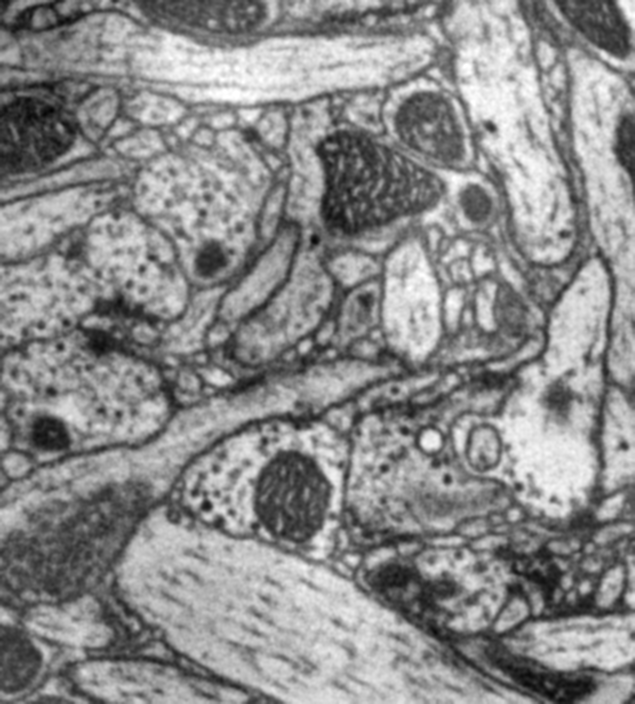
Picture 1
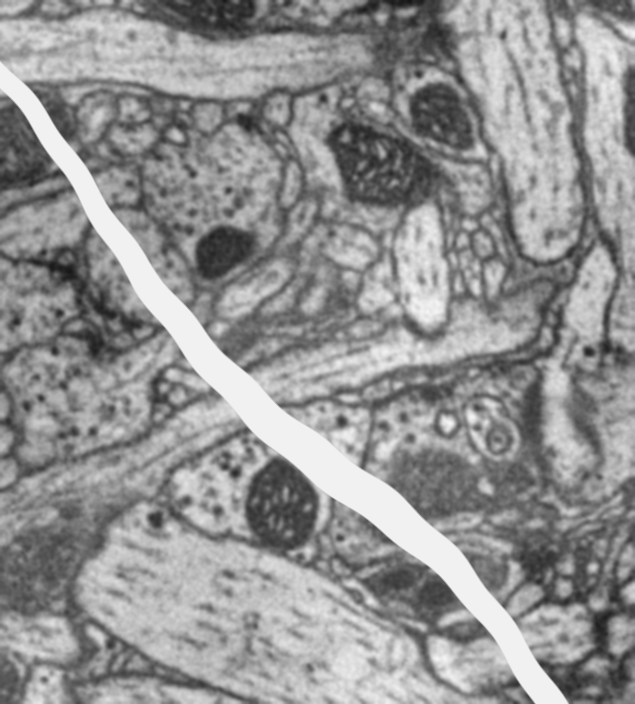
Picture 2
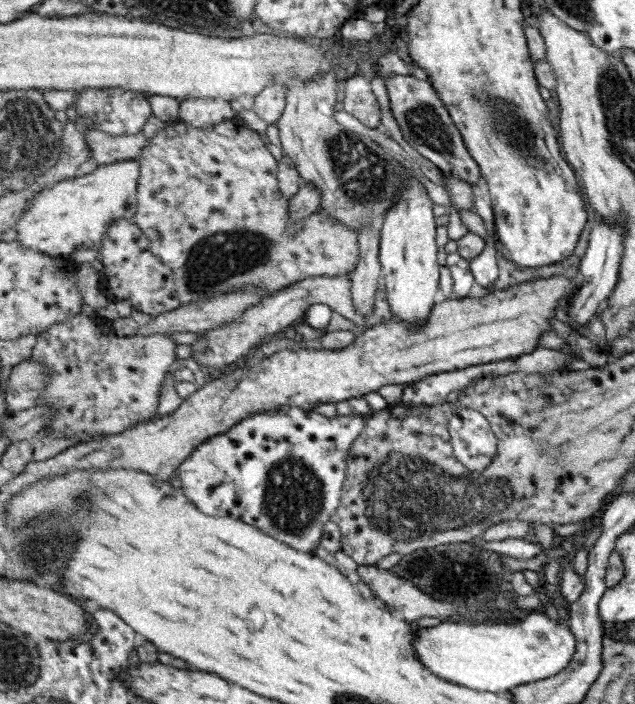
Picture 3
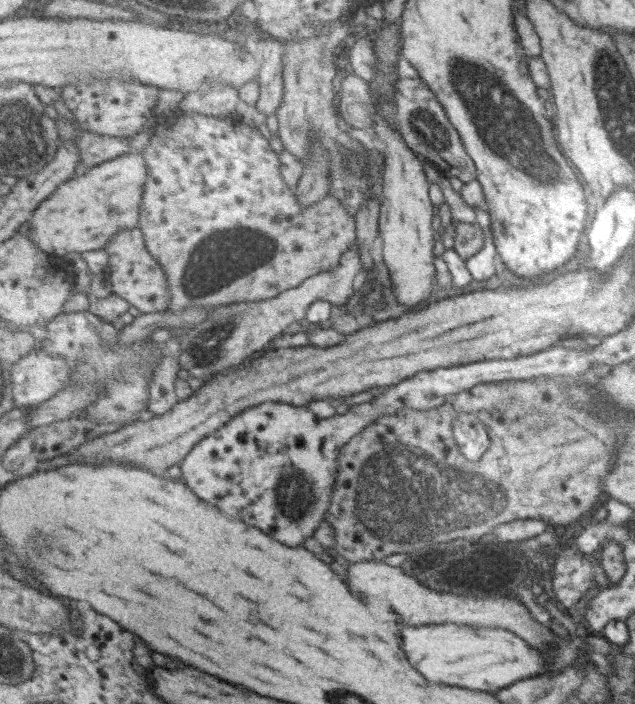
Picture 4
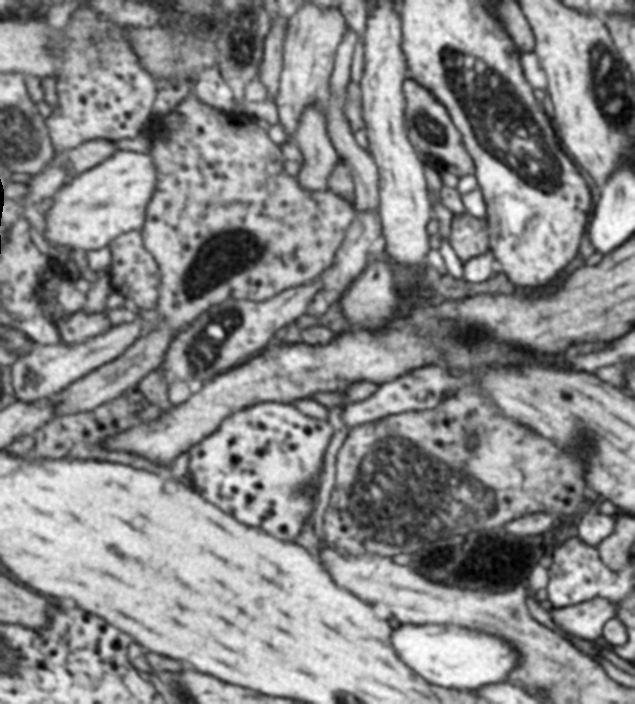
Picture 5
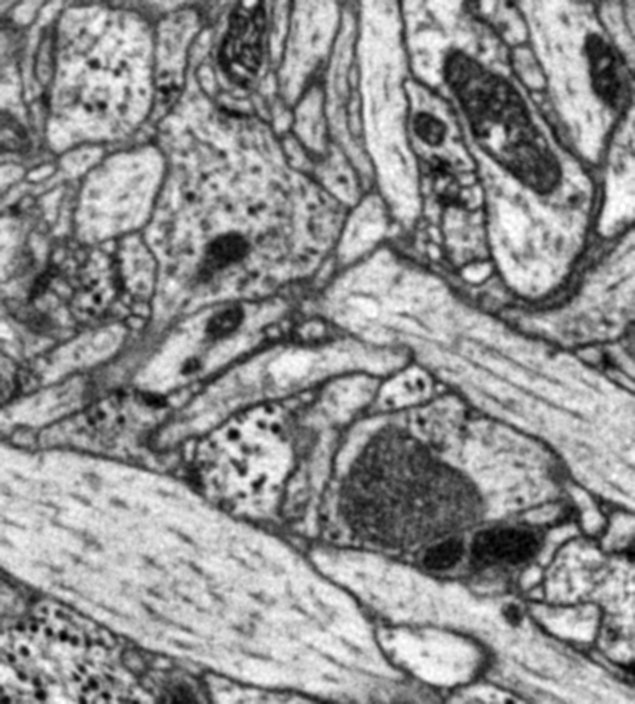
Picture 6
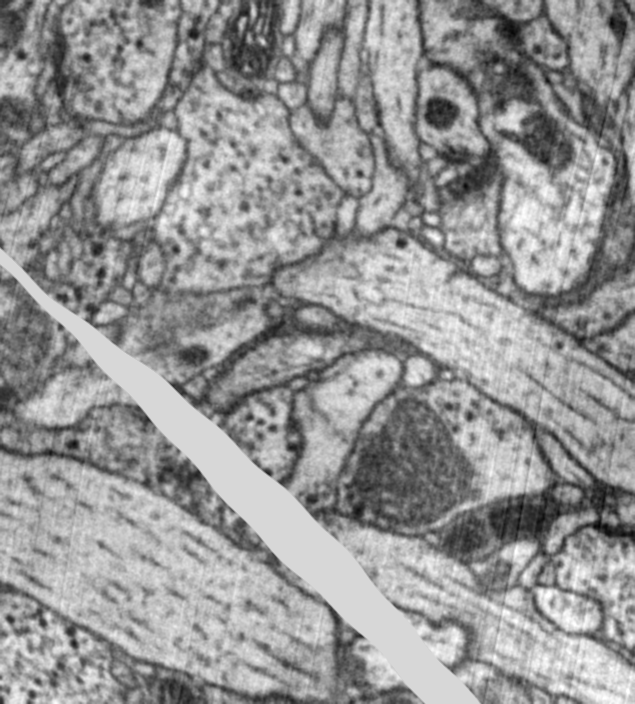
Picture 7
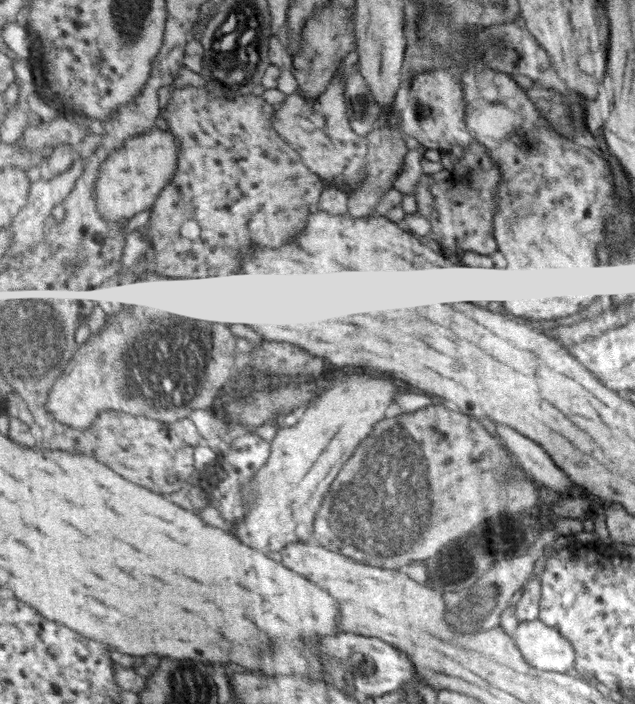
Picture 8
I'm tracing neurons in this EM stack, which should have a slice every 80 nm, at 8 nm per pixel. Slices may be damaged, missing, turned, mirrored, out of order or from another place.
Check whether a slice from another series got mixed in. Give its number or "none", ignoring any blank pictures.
none

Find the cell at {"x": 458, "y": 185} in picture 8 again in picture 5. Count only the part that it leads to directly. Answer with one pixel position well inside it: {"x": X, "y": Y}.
{"x": 469, "y": 236}

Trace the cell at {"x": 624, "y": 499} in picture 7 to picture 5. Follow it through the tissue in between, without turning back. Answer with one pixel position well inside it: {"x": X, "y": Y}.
{"x": 614, "y": 552}

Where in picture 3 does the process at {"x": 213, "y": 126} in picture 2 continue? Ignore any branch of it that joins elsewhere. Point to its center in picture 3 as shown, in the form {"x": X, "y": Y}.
{"x": 200, "y": 113}

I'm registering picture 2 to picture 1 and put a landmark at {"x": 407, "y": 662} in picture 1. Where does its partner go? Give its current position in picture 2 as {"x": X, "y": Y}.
{"x": 401, "y": 668}

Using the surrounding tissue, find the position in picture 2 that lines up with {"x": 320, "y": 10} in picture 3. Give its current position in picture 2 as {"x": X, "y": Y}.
{"x": 326, "y": 5}

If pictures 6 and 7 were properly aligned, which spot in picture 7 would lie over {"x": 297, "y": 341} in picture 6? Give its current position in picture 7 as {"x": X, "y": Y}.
{"x": 312, "y": 326}

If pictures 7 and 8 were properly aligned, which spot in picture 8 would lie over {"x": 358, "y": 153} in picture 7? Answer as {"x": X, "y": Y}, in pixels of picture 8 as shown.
{"x": 348, "y": 151}

